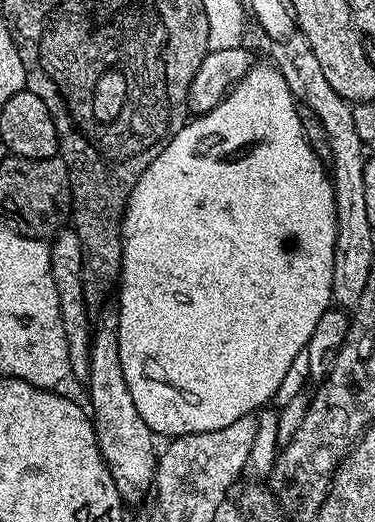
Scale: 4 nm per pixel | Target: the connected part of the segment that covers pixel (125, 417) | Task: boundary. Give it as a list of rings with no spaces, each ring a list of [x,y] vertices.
[[[104,308],[94,318],[89,375],[85,378],[85,385],[88,395],[91,396],[89,409],[93,414],[95,438],[101,455],[113,475],[113,483],[124,502],[128,506],[135,505],[146,493],[148,496],[152,492],[157,448],[155,449],[156,438],[151,428],[147,426],[145,419],[141,419],[141,415],[137,415],[137,407],[133,407],[133,395],[129,395],[129,383],[125,383],[125,375],[121,371],[118,308]]]

